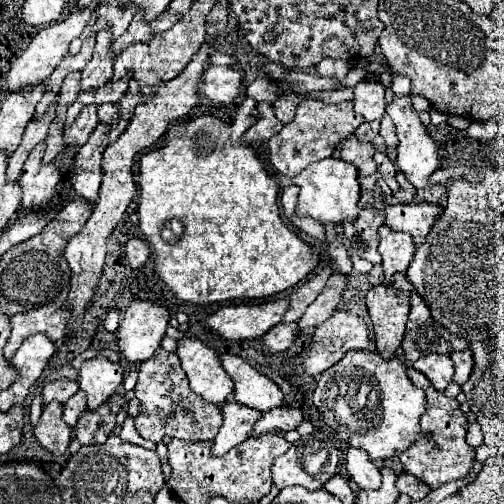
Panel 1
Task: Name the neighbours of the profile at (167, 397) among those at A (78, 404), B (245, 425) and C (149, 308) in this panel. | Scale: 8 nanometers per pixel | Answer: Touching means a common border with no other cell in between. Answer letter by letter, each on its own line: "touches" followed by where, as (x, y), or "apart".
A: apart
B: touches (220, 423)
C: touches (150, 357)

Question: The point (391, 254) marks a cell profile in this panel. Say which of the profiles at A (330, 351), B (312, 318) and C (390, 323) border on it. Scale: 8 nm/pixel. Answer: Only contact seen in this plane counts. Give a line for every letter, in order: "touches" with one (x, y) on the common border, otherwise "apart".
A: apart
B: apart
C: touches (395, 274)

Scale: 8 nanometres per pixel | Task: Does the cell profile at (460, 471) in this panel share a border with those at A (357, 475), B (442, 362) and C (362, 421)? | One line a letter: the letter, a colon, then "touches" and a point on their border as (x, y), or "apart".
A: apart
B: touches (427, 378)
C: touches (422, 413)

